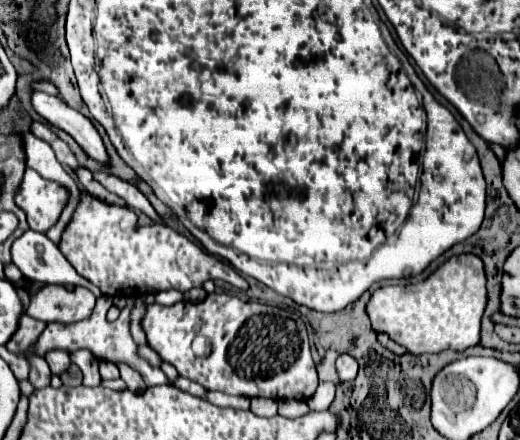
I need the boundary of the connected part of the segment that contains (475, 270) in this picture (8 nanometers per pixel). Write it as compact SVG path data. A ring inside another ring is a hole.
M460 254L446 260L424 282L414 286L378 288L366 314L374 332L388 334L394 342L412 354L428 354L442 350L466 350L480 340L480 318L486 306L484 266L474 254Z

